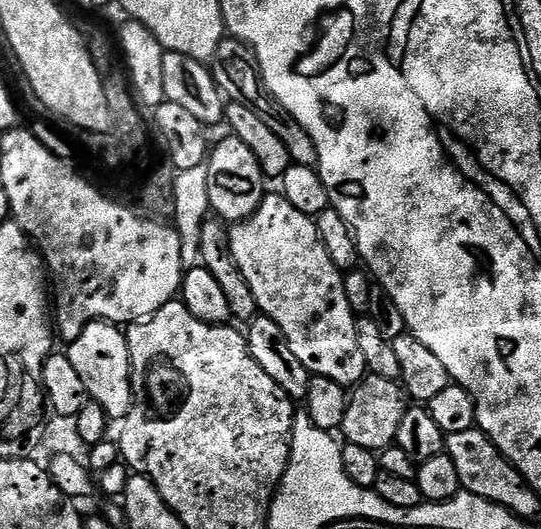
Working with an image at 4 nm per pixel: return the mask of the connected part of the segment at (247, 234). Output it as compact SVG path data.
M270 192L250 218L229 227L232 260L244 276L259 311L280 324L292 353L311 376L353 388L366 377L364 352L356 340L358 318L344 292L343 271L332 264L318 235L317 221L292 208L281 192Z

